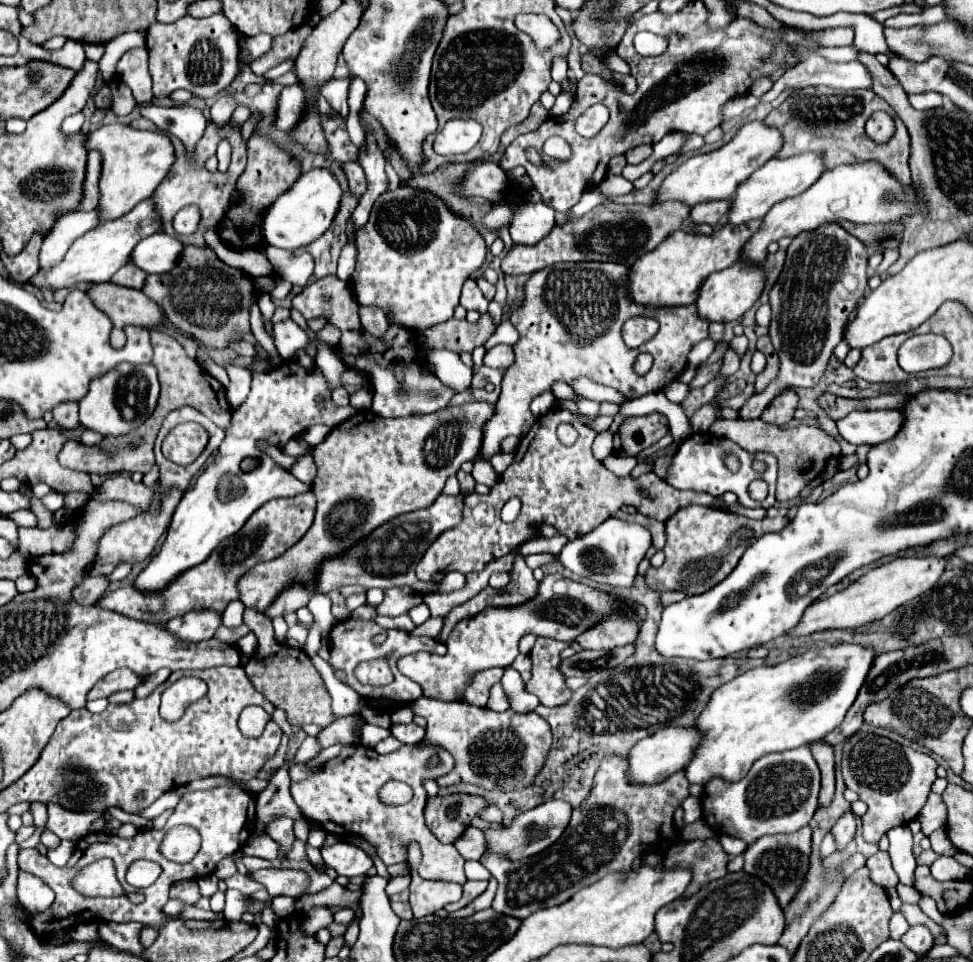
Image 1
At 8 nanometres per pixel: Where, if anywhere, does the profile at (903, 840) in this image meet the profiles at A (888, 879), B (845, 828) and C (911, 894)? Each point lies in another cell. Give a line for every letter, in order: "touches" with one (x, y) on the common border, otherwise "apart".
A: touches (892, 865)
B: apart
C: touches (905, 884)

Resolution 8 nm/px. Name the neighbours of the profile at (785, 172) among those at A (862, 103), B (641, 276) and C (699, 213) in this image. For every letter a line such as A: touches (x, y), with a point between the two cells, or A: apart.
A: touches (805, 152)
B: touches (744, 223)
C: touches (727, 212)

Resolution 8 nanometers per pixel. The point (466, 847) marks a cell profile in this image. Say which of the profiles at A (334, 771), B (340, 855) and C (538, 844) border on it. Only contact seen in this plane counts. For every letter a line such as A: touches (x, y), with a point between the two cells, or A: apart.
A: touches (459, 852)
B: apart
C: touches (486, 842)

